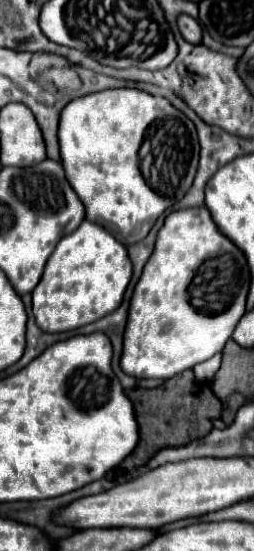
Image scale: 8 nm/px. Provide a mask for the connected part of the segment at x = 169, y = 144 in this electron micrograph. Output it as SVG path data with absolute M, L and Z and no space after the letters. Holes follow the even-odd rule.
M112 88L72 100L62 110L58 140L60 140L60 154L66 178L86 206L86 218L94 220L94 224L102 224L118 242L126 246L146 238L146 234L156 224L160 214L190 190L198 168L200 144L198 144L196 126L180 110L176 110L166 98L152 96L136 88ZM146 138L154 138L152 166L158 164L158 188L154 188L150 180L146 182L140 170L140 148L146 142Z

